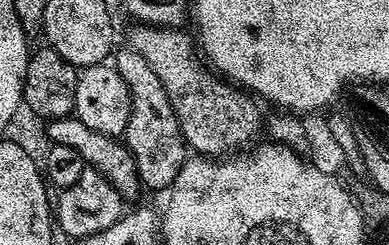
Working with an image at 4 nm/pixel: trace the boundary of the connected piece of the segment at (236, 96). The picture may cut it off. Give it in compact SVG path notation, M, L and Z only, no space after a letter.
M136 24L131 28L127 45L138 52L138 56L144 57L154 72L158 72L158 80L162 80L170 104L174 104L189 151L200 156L222 158L243 151L257 141L256 133L260 134L262 130L262 113L256 107L257 99L251 93L235 90L231 81L209 69L198 53L193 35L191 38L183 34L183 29L163 26Z

